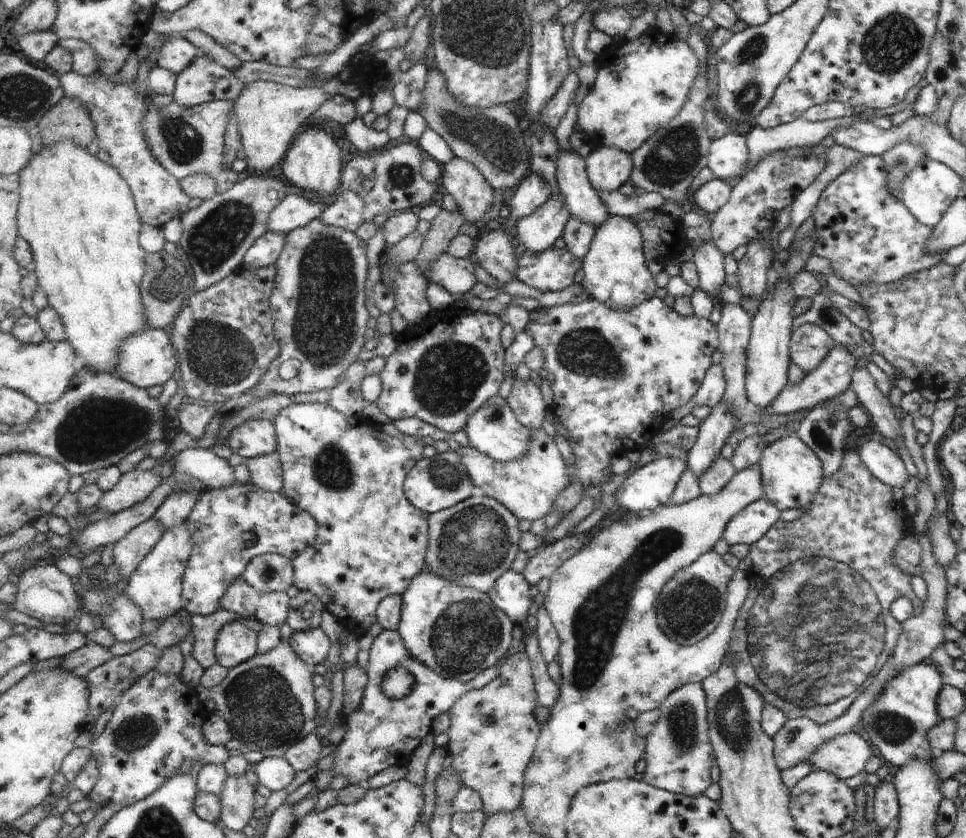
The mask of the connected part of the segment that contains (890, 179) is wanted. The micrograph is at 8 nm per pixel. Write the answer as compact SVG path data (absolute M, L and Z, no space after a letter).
M899 142L887 152L879 155L883 160L883 170L885 170L885 188L891 193L893 190L900 190L902 179L913 170L923 158L923 150L911 142Z

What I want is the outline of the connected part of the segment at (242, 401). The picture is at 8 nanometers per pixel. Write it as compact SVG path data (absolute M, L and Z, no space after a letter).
M311 220L305 227L297 228L287 234L287 245L276 266L278 277L274 297L270 304L274 311L275 338L278 339L281 353L262 381L257 384L254 392L241 394L231 398L217 412L213 422L207 426L205 436L199 442L199 449L209 449L217 445L219 430L223 422L237 414L239 410L247 409L253 402L267 398L271 394L289 394L295 396L301 393L312 393L319 390L329 392L339 383L339 378L345 374L360 358L367 354L363 351L367 344L367 322L369 310L365 306L365 280L369 272L367 260L367 244L350 231L337 226L330 226L323 220Z

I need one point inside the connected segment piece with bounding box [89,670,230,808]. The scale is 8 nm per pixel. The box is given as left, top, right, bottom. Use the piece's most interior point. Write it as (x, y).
(156, 726)

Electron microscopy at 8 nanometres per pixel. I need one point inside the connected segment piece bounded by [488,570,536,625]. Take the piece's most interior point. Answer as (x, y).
(512, 594)

